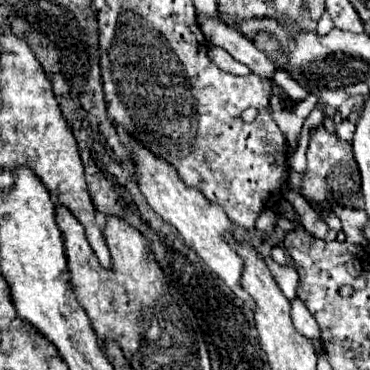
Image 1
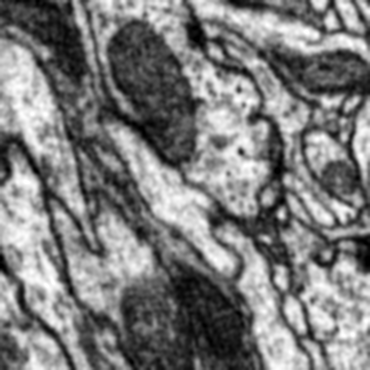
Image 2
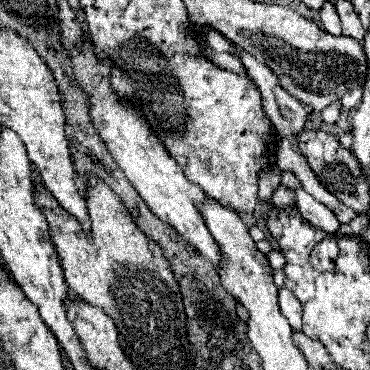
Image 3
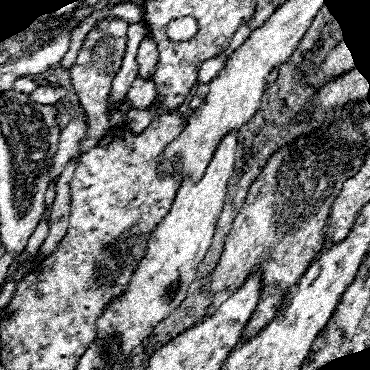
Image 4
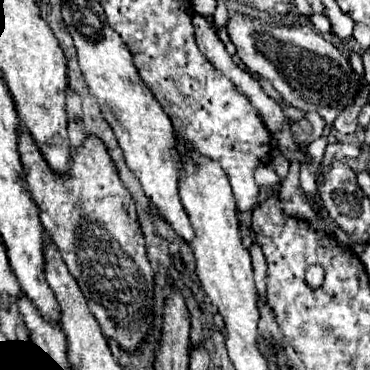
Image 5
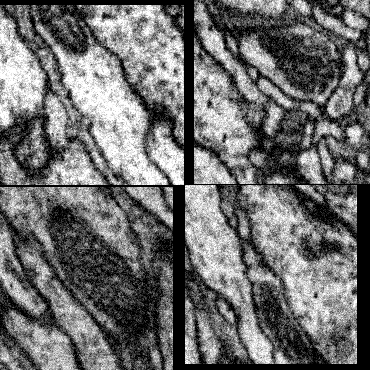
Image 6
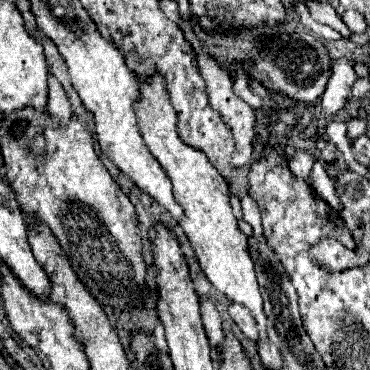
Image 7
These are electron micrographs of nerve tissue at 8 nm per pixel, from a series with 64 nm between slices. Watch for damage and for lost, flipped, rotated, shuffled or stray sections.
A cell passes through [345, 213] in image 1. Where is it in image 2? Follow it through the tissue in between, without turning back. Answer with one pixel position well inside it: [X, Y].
[290, 114]

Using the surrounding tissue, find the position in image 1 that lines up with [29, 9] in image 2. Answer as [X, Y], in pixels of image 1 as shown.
[34, 3]

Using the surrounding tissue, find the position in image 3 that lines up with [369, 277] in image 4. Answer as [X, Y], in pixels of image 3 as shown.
[10, 299]

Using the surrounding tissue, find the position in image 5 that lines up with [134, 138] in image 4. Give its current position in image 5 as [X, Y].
[256, 170]

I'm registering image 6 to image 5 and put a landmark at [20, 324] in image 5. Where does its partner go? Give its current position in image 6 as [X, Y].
[27, 349]

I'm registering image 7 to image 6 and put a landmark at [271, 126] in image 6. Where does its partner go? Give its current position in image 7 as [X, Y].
[263, 125]

